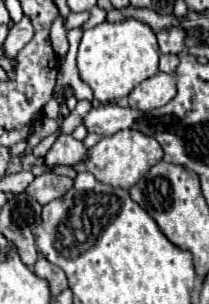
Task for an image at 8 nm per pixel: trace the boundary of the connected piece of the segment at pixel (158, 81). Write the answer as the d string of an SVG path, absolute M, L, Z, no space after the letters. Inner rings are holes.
M157 73L145 81L141 81L131 93L129 93L129 107L139 111L151 111L157 107L167 105L177 93L175 77L169 73Z

